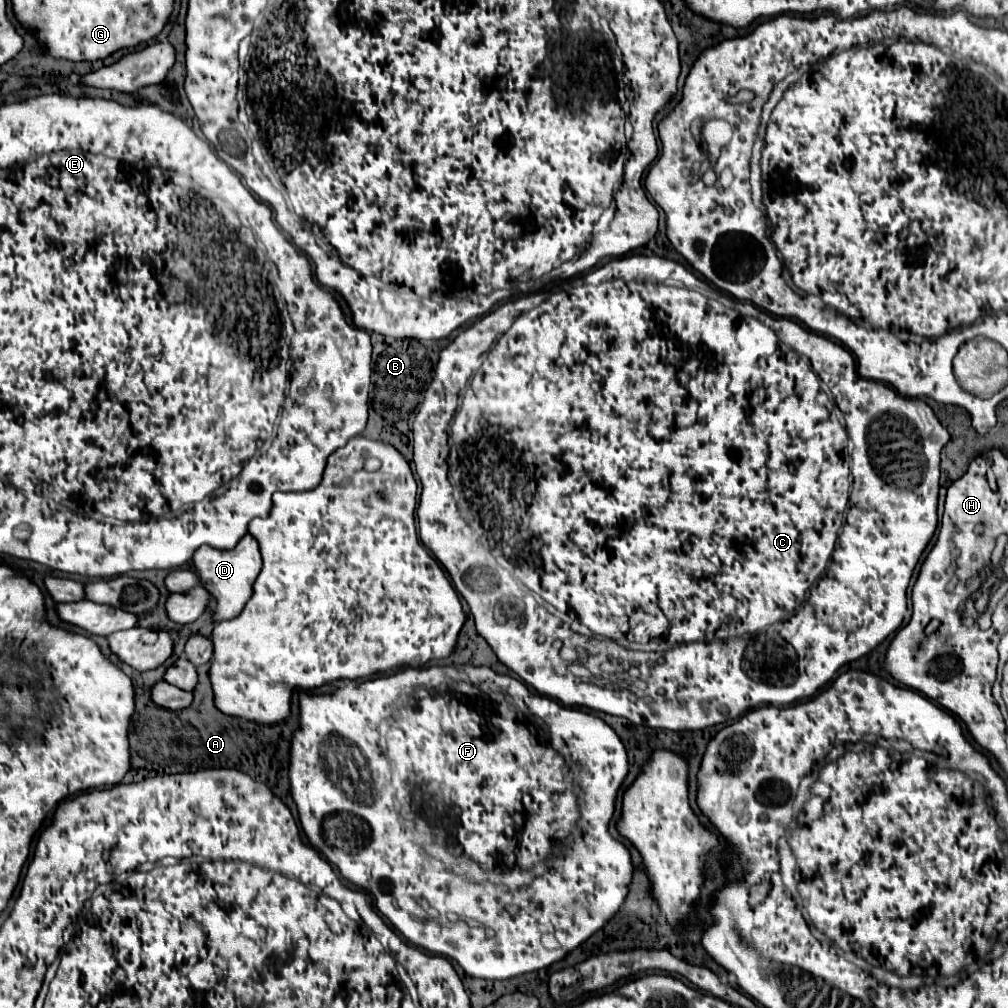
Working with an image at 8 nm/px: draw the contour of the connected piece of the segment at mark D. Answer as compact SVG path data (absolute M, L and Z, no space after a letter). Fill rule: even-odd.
M245 534L241 538L241 542L231 548L231 550L217 550L211 546L201 546L195 554L193 554L193 564L201 576L203 586L213 594L217 606L215 606L215 620L231 620L235 618L243 606L247 604L247 600L253 594L253 582L261 570L261 552L259 552L259 544L251 534Z

